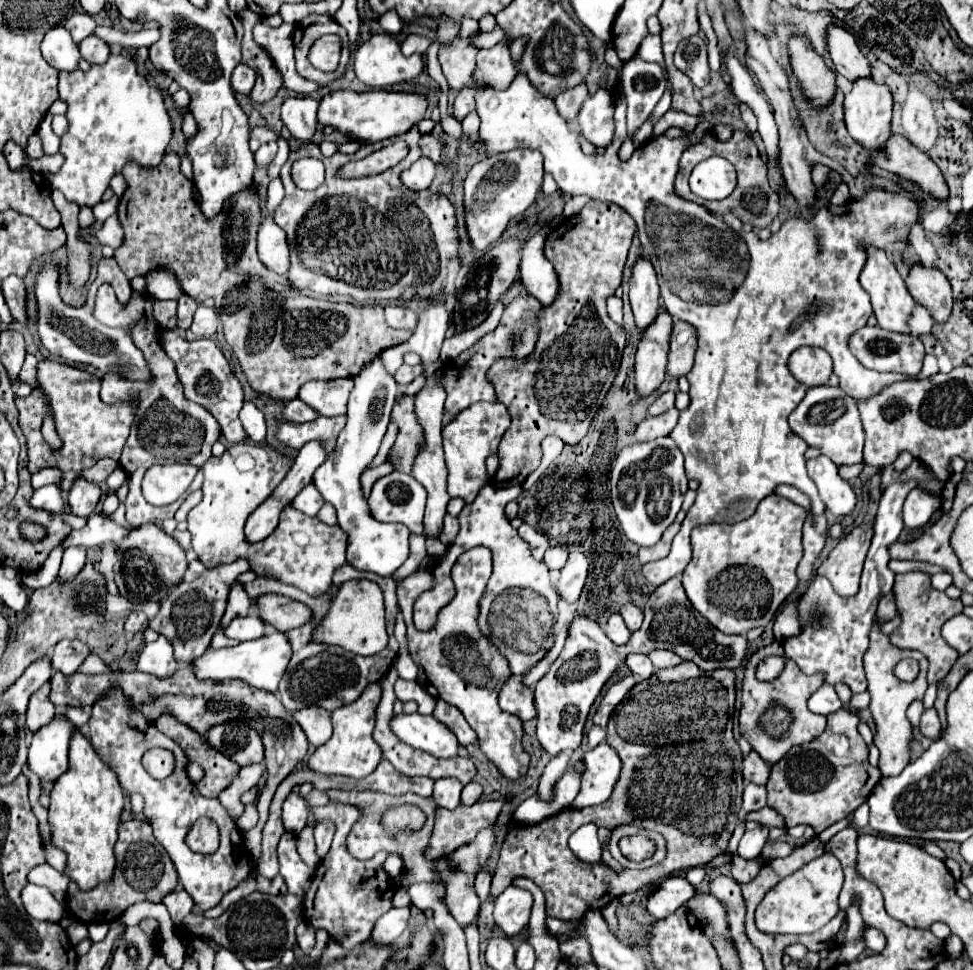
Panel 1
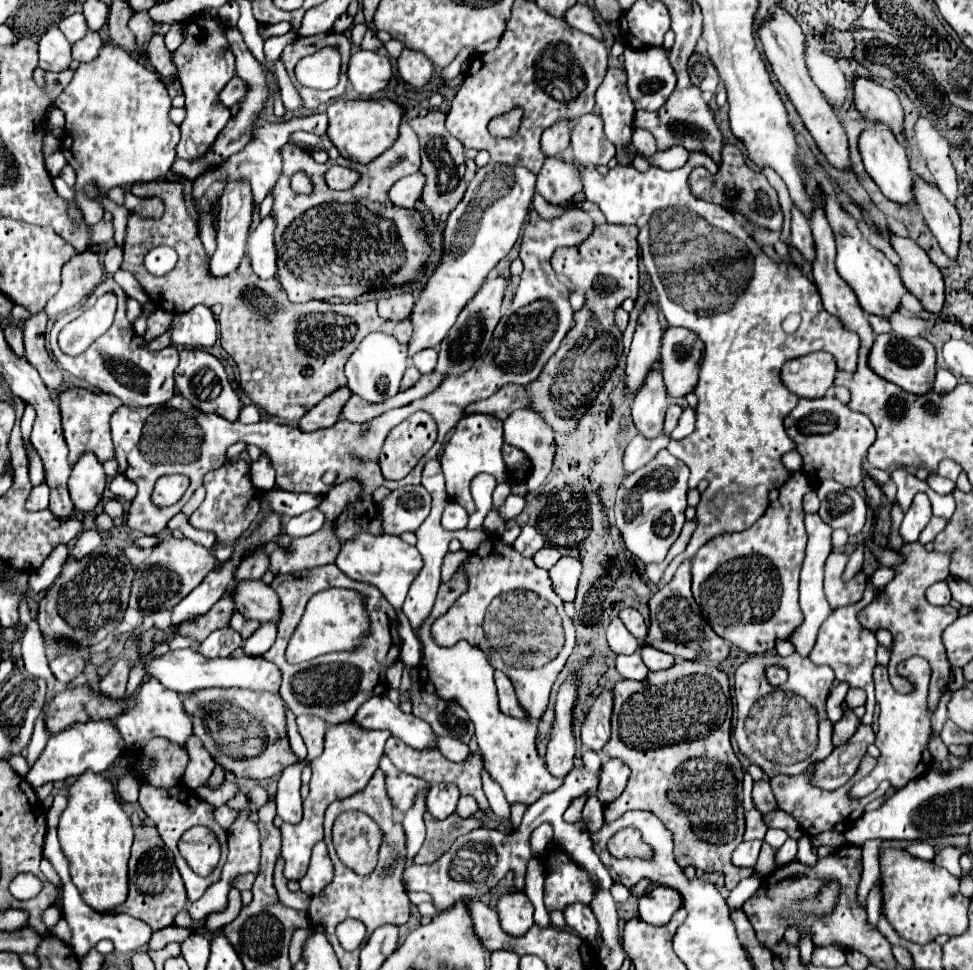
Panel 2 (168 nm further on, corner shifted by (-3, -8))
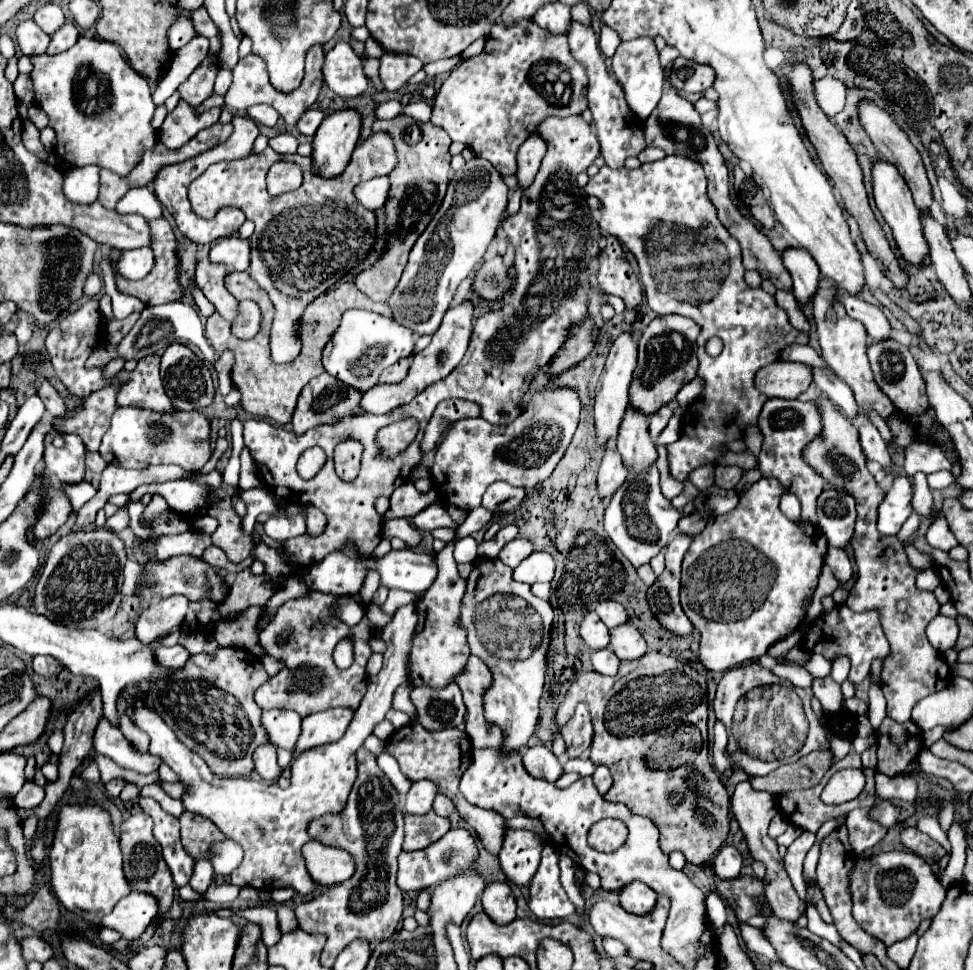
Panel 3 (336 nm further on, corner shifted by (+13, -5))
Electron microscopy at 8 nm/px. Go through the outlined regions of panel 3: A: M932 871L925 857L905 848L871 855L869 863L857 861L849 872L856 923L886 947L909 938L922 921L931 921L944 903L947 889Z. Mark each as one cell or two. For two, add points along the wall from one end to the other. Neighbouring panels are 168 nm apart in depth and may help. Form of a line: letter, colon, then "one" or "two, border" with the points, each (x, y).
A: one

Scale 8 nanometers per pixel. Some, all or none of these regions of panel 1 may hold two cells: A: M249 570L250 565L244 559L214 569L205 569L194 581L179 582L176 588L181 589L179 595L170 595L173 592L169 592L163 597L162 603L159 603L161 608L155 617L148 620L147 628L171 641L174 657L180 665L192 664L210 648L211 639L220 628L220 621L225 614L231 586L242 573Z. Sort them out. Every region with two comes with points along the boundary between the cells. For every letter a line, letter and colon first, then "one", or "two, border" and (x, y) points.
A: one

